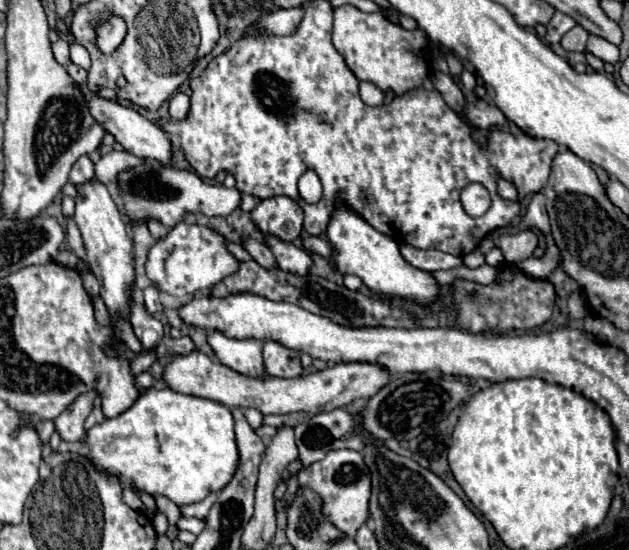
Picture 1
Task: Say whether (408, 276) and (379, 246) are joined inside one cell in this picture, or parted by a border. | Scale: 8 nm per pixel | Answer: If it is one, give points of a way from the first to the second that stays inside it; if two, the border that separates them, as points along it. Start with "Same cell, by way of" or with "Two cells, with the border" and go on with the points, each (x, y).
Same cell, by way of (387, 267)

